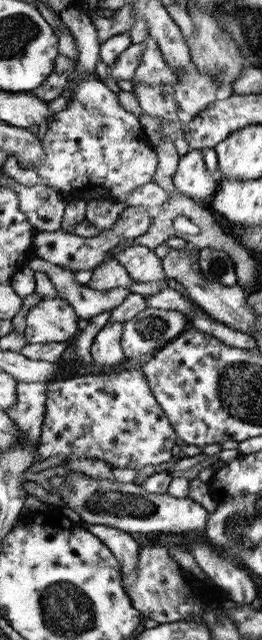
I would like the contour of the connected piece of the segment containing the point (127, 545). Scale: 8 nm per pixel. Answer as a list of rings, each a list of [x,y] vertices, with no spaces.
[[[80,521],[79,525],[90,533],[94,533],[100,541],[104,542],[104,545],[108,546],[108,549],[118,558],[123,574],[129,574],[138,567],[141,545],[134,540],[131,533],[116,529],[115,526],[86,524],[83,521]]]

